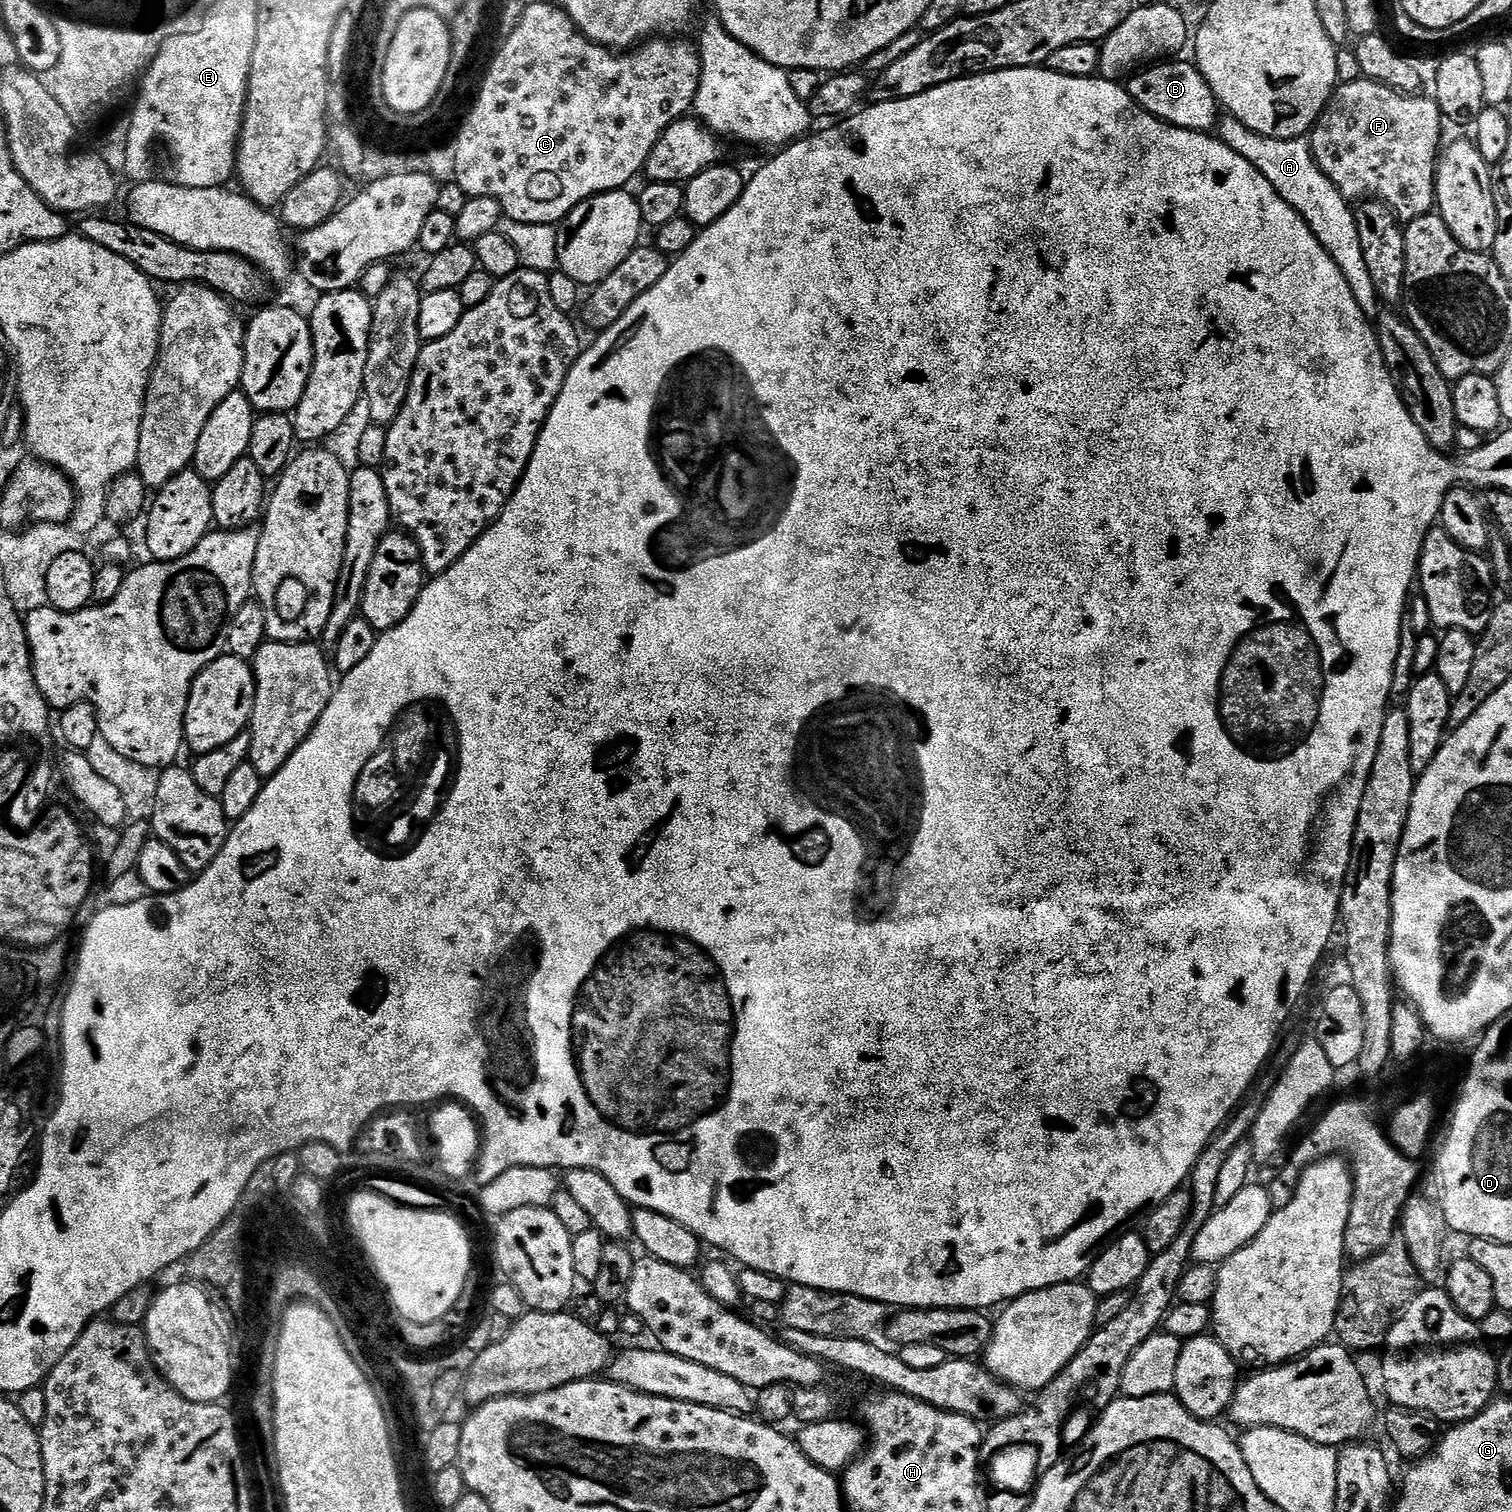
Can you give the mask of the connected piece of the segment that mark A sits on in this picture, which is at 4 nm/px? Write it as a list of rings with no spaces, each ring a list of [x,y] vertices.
[[[1226,116],[1223,117],[1216,127],[1217,137],[1224,144],[1230,146],[1235,153],[1241,154],[1242,158],[1278,190],[1280,197],[1287,202],[1294,211],[1310,226],[1314,238],[1322,242],[1326,254],[1338,262],[1338,270],[1342,270],[1342,278],[1350,282],[1350,290],[1354,290],[1354,298],[1358,298],[1358,306],[1370,318],[1377,315],[1382,301],[1376,294],[1374,278],[1370,278],[1370,269],[1366,266],[1366,257],[1362,250],[1362,238],[1358,238],[1358,222],[1353,205],[1322,174],[1318,162],[1313,157],[1312,143],[1309,137],[1298,139],[1276,139],[1268,135],[1260,135],[1256,131],[1250,130],[1244,123],[1237,119]]]

